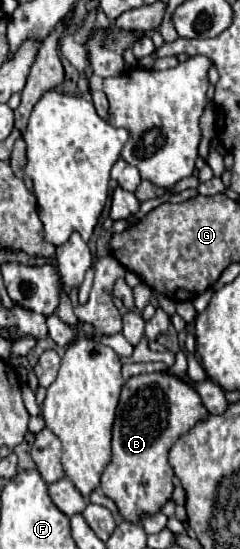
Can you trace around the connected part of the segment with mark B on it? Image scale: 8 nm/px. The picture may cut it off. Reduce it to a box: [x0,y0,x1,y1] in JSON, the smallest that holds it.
[101,372,209,524]

